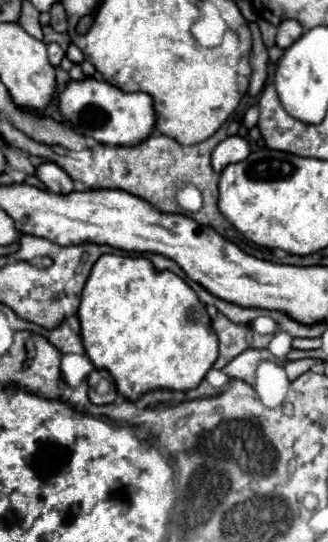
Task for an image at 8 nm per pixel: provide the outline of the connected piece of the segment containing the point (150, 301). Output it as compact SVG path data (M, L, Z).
M102 255L84 285L78 319L86 355L94 367L112 373L118 393L130 401L152 389L194 389L218 357L218 337L198 295L182 277L154 269L146 257Z

